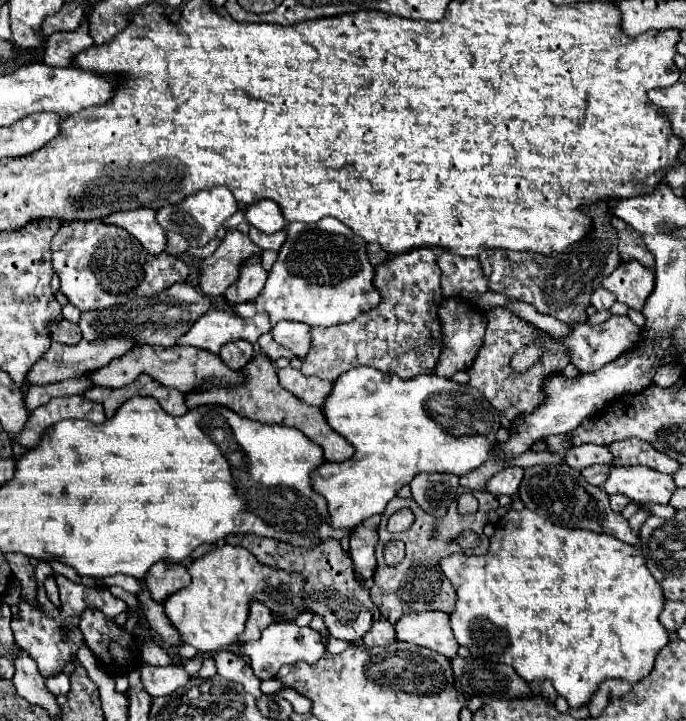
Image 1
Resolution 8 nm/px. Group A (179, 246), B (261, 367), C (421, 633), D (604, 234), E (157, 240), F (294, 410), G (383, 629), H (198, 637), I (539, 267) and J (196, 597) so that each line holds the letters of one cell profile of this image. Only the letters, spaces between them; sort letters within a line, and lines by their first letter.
A
B F
C
D I
E
G
H J

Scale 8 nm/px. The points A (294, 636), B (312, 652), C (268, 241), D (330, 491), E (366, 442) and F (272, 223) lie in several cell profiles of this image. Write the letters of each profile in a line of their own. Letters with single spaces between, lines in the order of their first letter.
A B
C
D E
F

